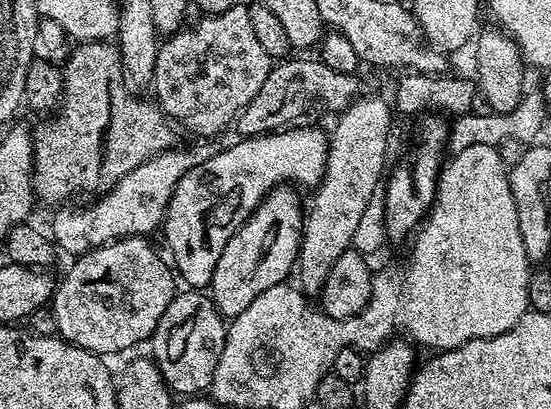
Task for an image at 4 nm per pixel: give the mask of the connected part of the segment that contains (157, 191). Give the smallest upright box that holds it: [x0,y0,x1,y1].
[52,141,218,257]

